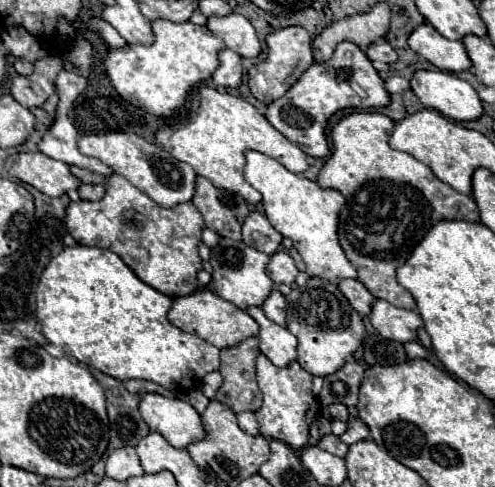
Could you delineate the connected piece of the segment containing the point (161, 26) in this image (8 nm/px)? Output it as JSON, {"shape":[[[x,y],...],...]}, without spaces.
{"shape":[[[157,19],[153,21],[153,33],[153,45],[125,45],[109,51],[105,67],[111,85],[127,103],[157,117],[173,117],[185,105],[191,87],[215,73],[219,67],[217,55],[225,49],[225,43],[207,27],[191,21],[173,23],[167,19]]]}

